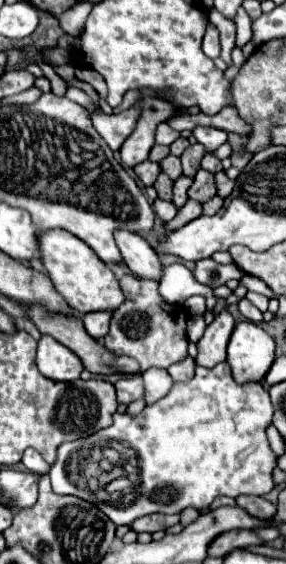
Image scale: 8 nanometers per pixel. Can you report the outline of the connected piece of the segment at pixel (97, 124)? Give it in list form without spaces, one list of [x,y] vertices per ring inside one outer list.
[[[84,86],[88,98],[96,104],[96,110],[86,110],[90,120],[92,120],[92,126],[96,132],[100,132],[100,136],[108,142],[108,146],[112,150],[118,150],[122,146],[122,142],[132,134],[138,118],[140,118],[140,102],[136,106],[130,106],[128,110],[120,112],[120,114],[106,114],[102,108],[100,108],[100,102],[98,102],[98,94],[92,86]]]

